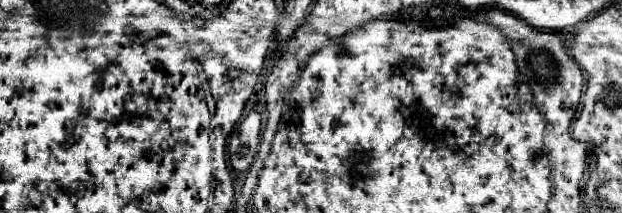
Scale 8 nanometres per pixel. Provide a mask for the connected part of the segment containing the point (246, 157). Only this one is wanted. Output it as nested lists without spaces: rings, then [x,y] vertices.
[[[251,111],[247,119],[237,127],[237,131],[229,137],[229,163],[235,171],[247,171],[257,155],[259,147],[259,129],[261,115]]]

